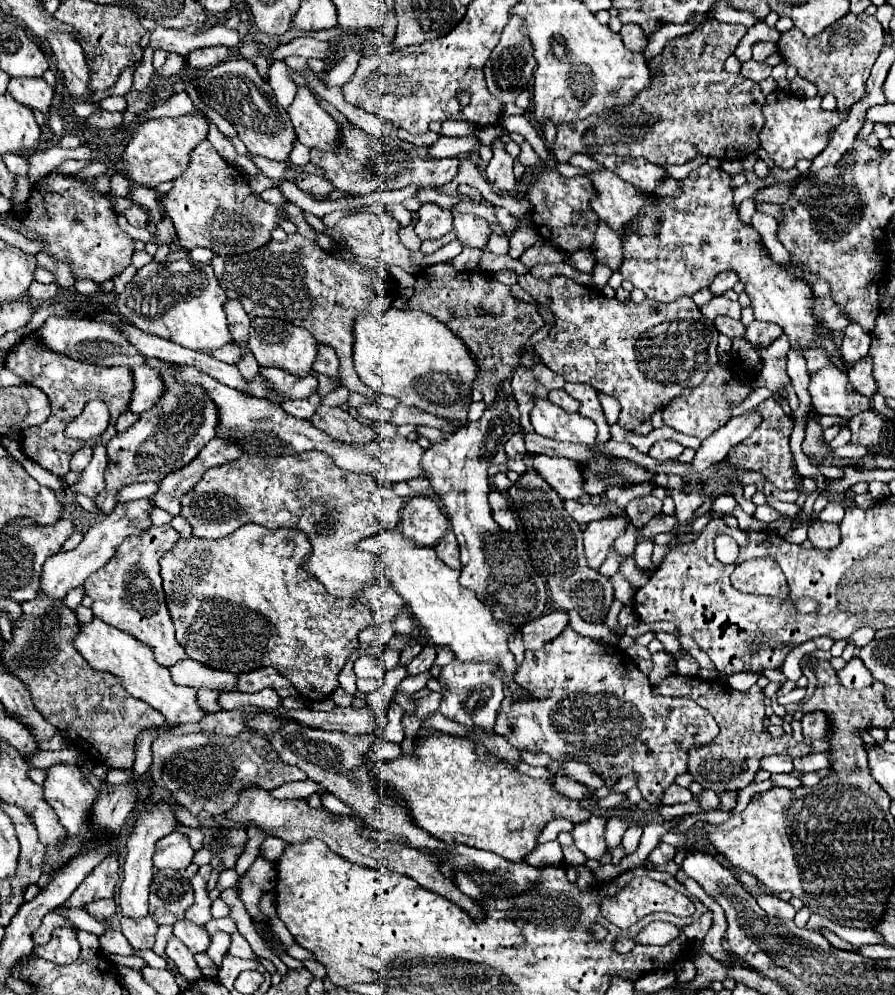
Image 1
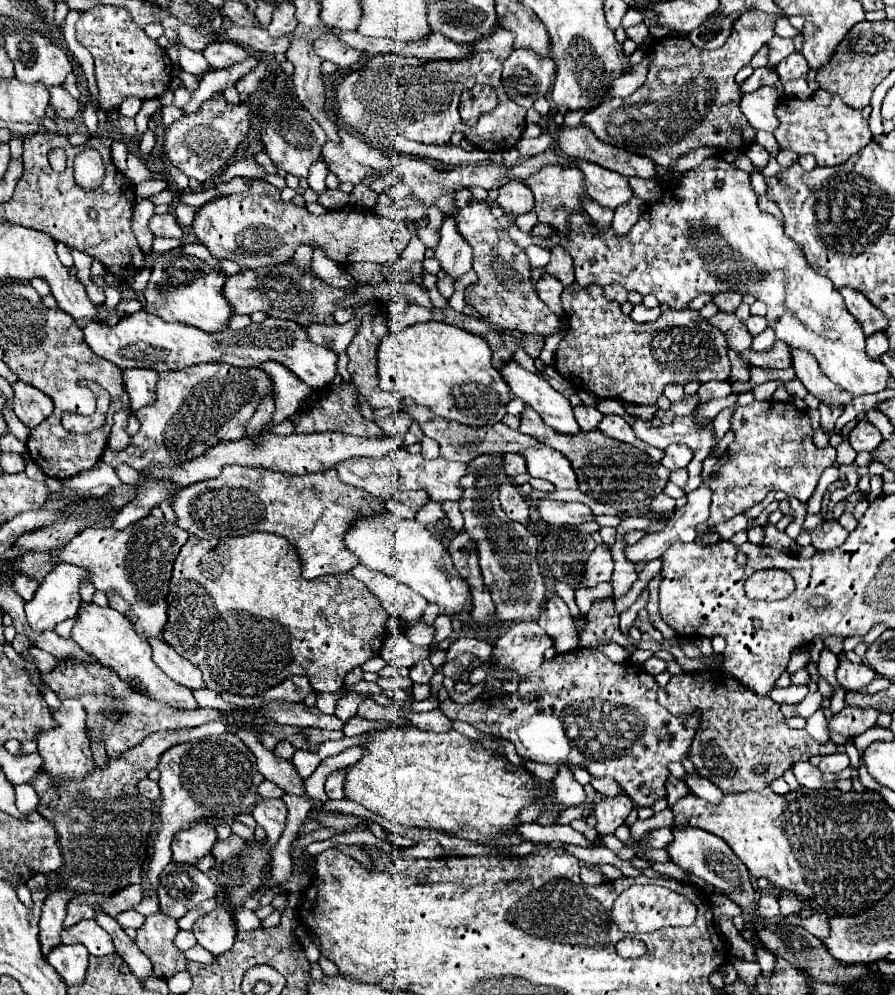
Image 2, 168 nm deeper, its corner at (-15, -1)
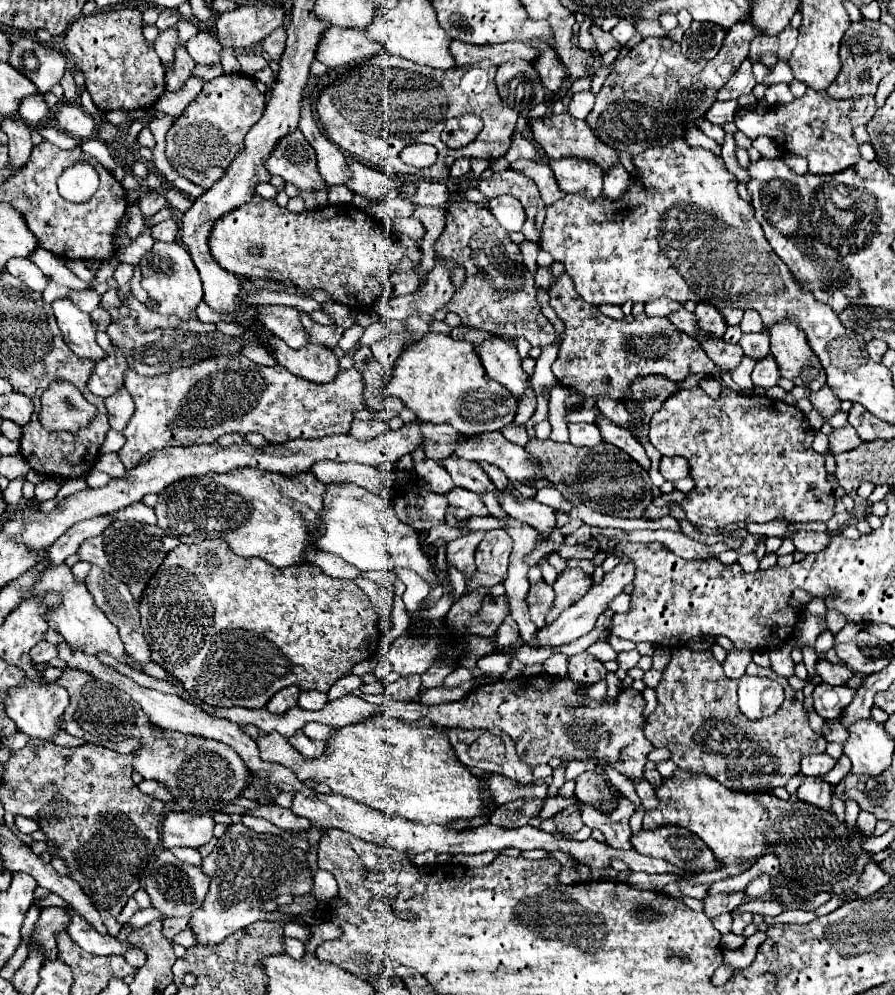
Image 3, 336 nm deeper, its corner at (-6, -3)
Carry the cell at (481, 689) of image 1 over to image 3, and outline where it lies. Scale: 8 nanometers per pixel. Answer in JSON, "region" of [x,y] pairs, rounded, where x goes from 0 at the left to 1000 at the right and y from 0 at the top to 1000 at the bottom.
{"region":[[[693,565],[693,567],[686,571],[686,575],[682,575],[679,579],[675,579],[673,587],[664,587],[661,593],[659,593],[650,603],[646,603],[646,605],[639,607],[635,613],[630,613],[619,627],[606,631],[606,633],[599,637],[599,649],[628,649],[628,647],[632,647],[632,645],[637,645],[637,643],[644,643],[644,641],[657,637],[657,635],[666,629],[668,619],[679,611],[679,605],[682,605],[686,599],[691,599],[691,597],[697,593],[697,589],[704,587],[706,583],[708,583],[708,567],[706,567],[706,565],[699,565],[699,567]]]}

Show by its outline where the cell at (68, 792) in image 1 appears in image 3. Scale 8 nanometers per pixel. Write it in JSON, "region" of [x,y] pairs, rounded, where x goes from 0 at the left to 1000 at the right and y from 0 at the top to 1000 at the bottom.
{"region":[[[29,679],[29,683],[25,683],[25,687],[20,691],[11,691],[9,702],[7,702],[7,718],[18,726],[20,734],[31,738],[34,742],[54,744],[56,738],[67,734],[63,724],[69,720],[76,706],[78,706],[76,695],[69,689],[65,689],[63,685],[54,685],[47,679],[45,679],[45,685],[38,685]]]}

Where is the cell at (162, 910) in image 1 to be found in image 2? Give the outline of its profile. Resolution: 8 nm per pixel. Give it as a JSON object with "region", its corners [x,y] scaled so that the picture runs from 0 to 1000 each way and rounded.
{"region":[[[191,866],[178,884],[180,888],[175,901],[180,907],[180,917],[196,925],[207,921],[222,907],[240,901],[240,888],[218,870],[200,870]]]}

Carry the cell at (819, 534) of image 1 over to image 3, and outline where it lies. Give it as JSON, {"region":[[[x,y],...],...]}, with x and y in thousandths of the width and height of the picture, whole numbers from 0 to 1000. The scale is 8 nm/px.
{"region":[[[889,535],[885,539],[885,545],[889,549],[889,555],[898,557],[909,557],[914,553],[921,553],[927,545],[925,535]]]}

